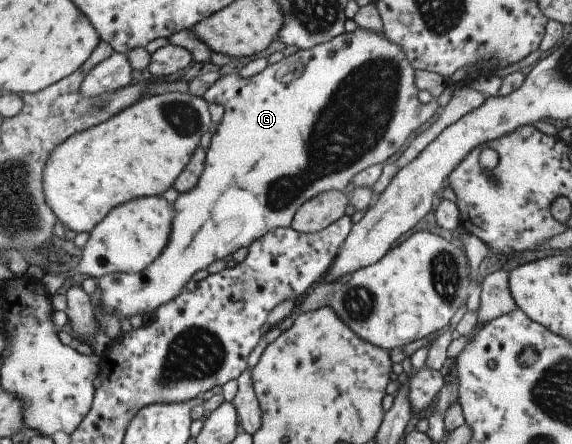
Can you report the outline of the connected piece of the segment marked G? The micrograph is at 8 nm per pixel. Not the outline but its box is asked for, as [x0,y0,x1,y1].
[97,28,439,320]

